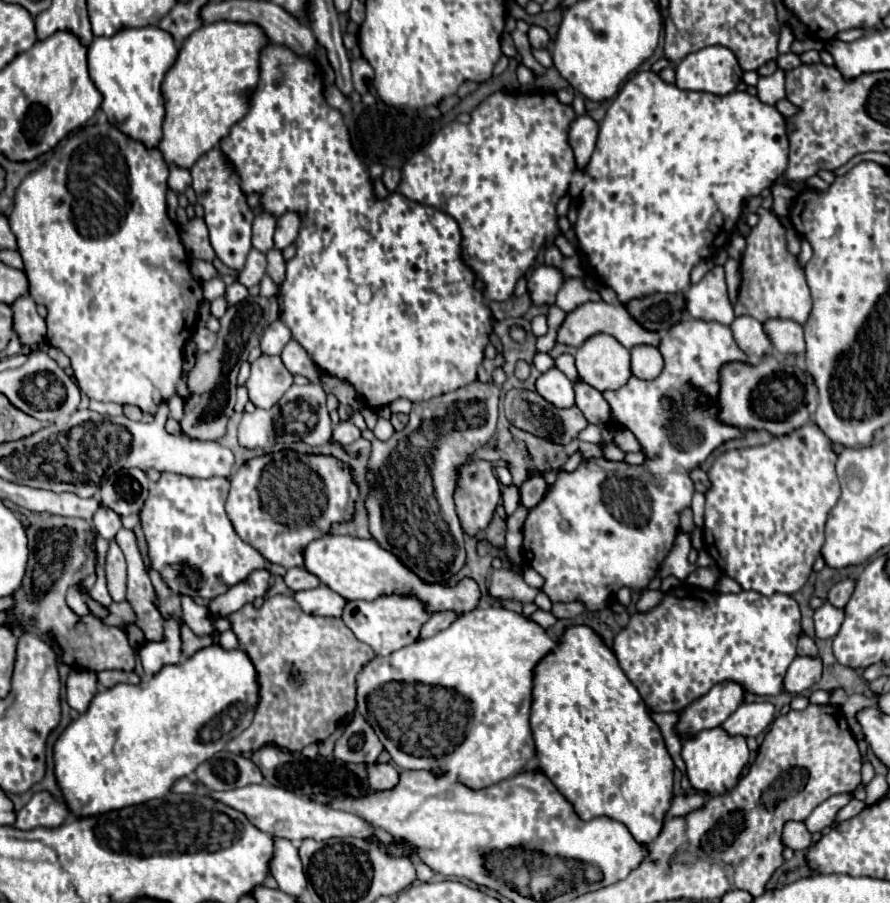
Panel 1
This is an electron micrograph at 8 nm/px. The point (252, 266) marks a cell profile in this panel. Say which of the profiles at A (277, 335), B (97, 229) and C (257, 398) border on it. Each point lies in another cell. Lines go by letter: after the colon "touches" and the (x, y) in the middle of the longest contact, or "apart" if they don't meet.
A: apart
B: apart
C: apart

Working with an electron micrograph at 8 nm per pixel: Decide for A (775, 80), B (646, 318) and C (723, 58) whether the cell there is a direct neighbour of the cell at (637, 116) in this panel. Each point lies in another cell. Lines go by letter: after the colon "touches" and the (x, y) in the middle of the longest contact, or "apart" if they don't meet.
A: touches (763, 102)
B: touches (652, 292)
C: touches (704, 91)

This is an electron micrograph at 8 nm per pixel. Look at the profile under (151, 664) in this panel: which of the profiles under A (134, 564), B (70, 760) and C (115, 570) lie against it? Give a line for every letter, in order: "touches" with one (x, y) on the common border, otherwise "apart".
A: touches (162, 634)
B: touches (163, 666)
C: apart

